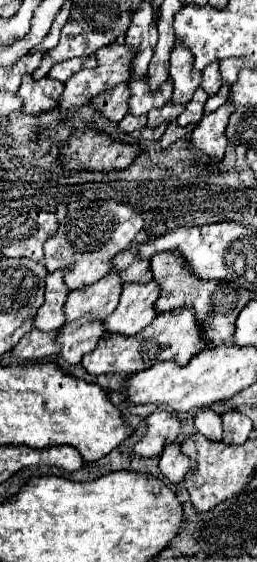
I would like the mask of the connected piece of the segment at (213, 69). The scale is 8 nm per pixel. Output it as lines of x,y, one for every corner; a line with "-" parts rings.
215,61
215,63
207,65
207,69
203,69
203,83
201,83
201,87
207,89
209,95
215,95
219,91
221,83
223,81
221,81
221,73
219,73
219,63

